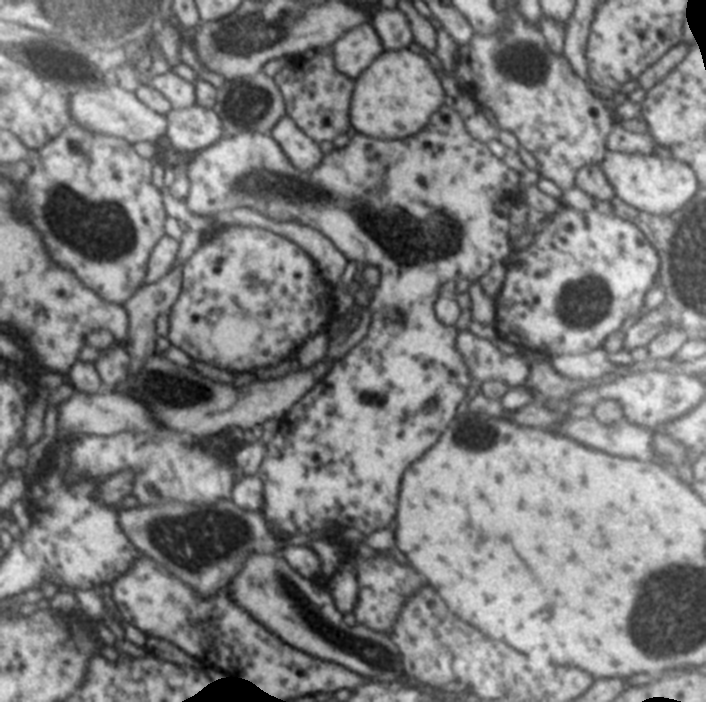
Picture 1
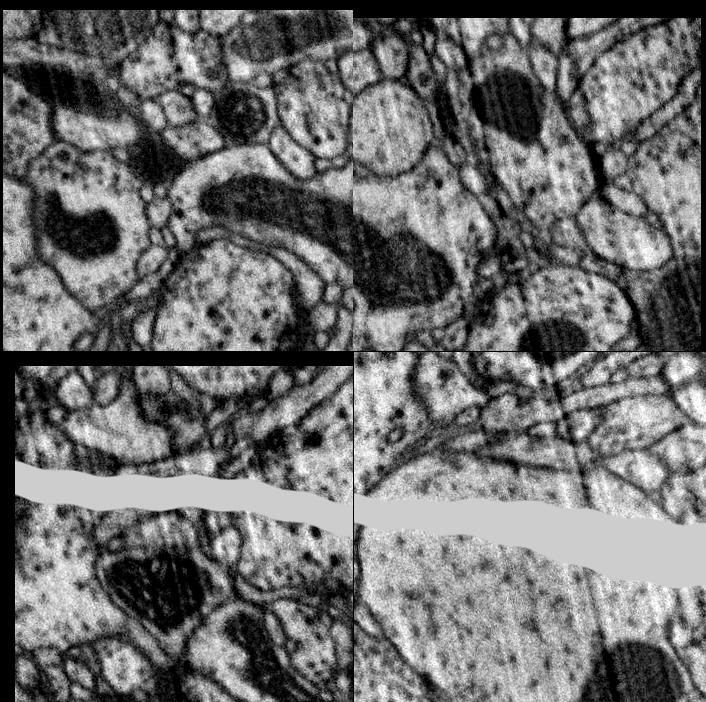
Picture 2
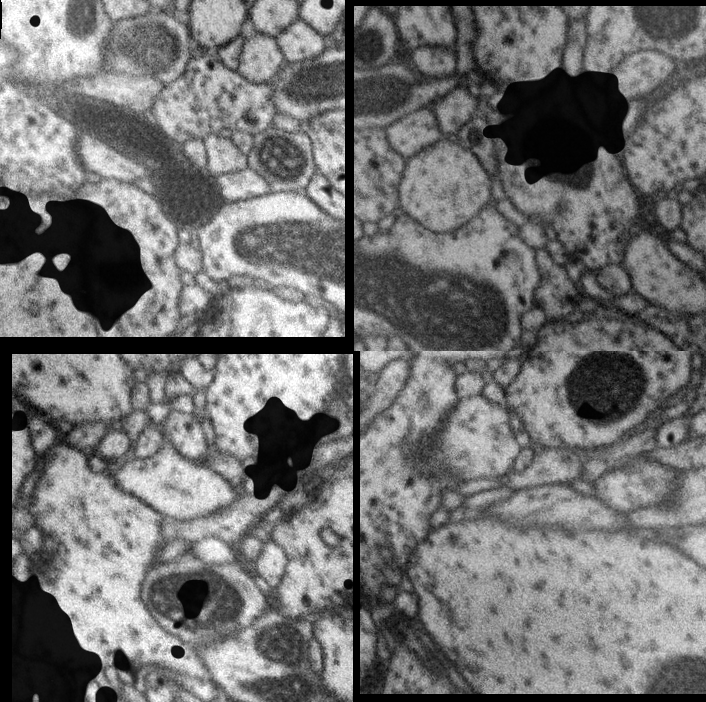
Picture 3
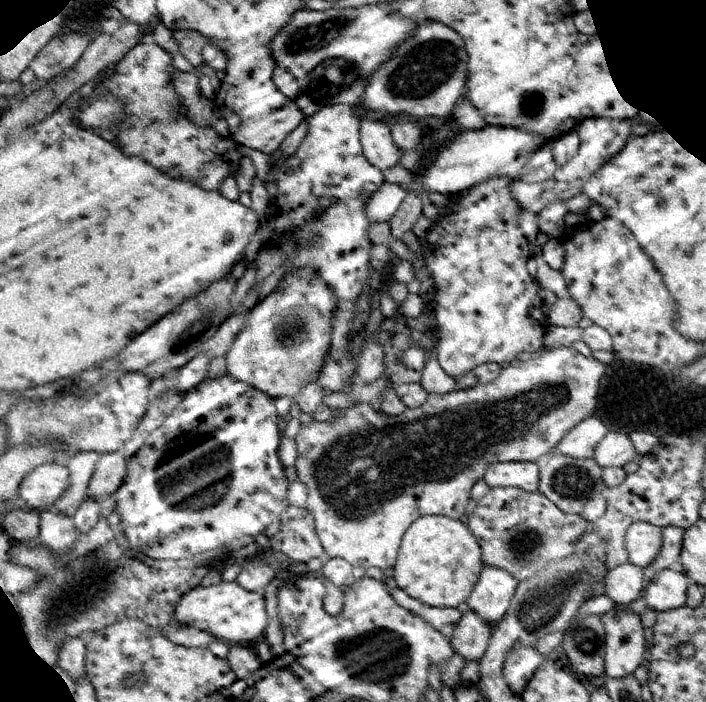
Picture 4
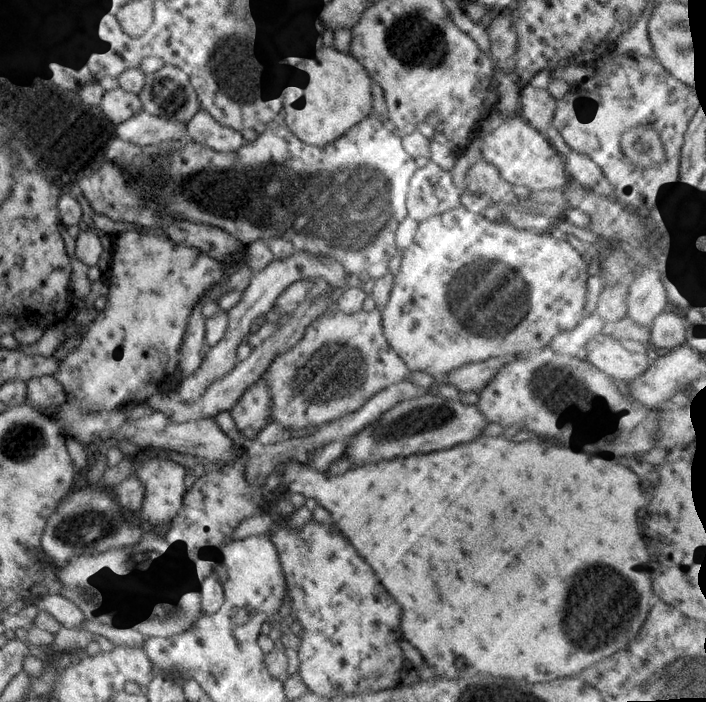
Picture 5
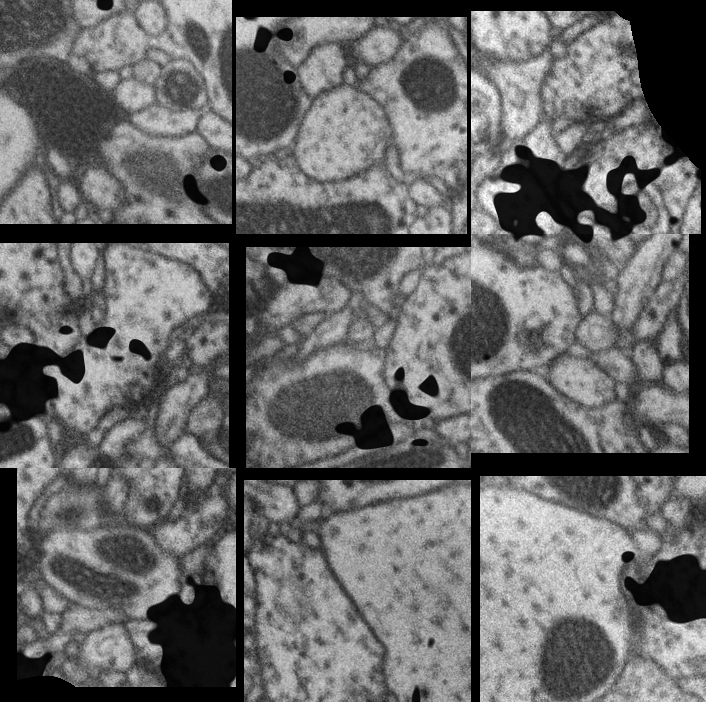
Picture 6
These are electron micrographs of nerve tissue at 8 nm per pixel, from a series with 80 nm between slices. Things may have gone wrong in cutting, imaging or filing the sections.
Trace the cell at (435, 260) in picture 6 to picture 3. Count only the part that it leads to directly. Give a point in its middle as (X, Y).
(555, 295)

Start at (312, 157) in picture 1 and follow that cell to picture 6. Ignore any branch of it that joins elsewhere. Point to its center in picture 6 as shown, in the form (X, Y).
(221, 137)

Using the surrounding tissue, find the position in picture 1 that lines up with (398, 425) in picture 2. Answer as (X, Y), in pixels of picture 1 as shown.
(428, 398)

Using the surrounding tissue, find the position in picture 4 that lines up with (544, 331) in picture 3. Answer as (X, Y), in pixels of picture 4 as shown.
(278, 497)

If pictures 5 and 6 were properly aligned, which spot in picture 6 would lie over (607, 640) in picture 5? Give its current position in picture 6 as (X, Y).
(577, 694)

